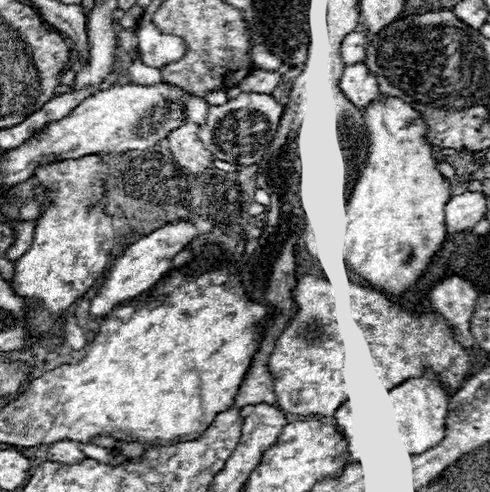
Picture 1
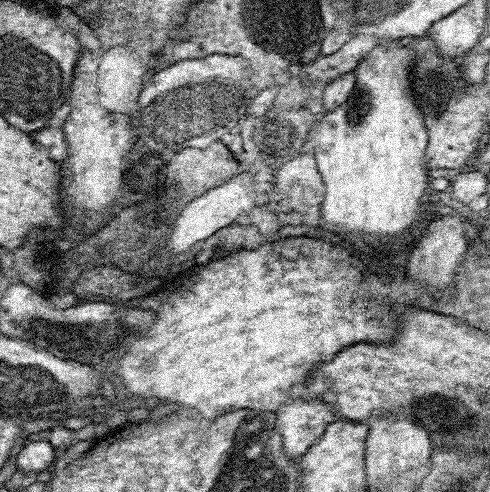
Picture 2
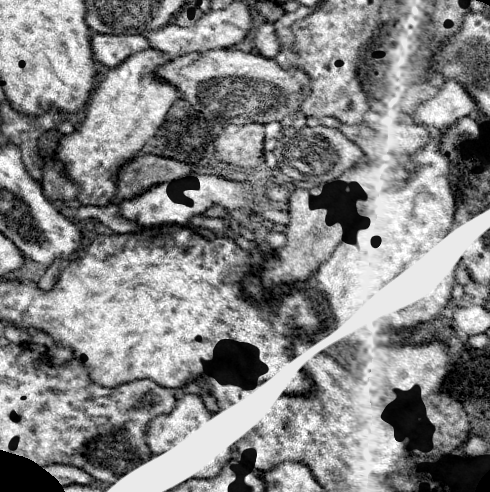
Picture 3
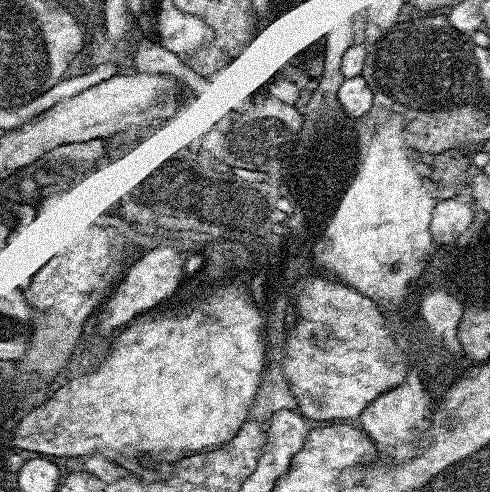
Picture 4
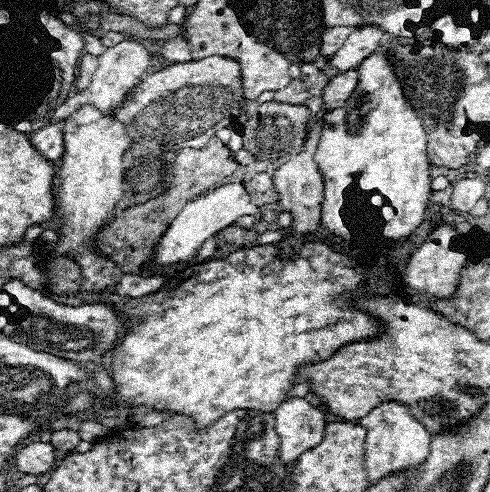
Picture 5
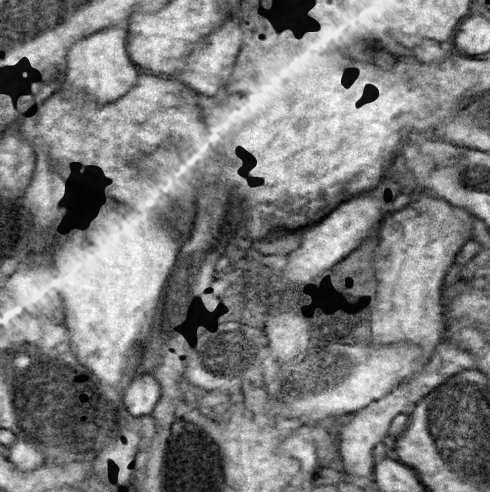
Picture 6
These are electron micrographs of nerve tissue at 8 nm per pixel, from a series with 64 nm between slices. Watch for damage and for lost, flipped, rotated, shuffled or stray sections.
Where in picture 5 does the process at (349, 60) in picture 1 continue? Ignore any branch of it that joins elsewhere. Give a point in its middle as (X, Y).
(335, 38)

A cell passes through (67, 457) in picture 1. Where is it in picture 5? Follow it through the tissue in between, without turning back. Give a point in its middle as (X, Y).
(64, 441)

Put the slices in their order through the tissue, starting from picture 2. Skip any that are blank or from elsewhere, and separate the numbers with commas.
2, 5, 3, 6, 1, 4

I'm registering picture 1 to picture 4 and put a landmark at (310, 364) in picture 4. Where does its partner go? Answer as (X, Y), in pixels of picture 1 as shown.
(295, 358)

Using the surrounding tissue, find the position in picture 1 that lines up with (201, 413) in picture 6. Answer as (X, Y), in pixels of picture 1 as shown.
(272, 73)

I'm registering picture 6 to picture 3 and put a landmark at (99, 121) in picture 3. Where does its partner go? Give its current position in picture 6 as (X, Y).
(425, 290)

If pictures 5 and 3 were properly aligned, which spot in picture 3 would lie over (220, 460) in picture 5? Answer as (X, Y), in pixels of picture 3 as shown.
(109, 417)

